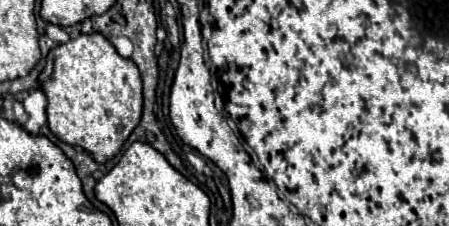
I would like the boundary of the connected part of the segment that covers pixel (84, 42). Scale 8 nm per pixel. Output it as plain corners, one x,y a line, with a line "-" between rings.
82,33
76,39
70,39
68,43
56,45
46,57
46,67
42,69
38,83
48,99
46,117
48,117
50,131
60,141
88,151
96,163
104,163
112,159
120,151
128,135
134,131
134,127
140,123
140,117
142,117
140,71
134,61
118,55
114,45
100,33
90,33
90,35

